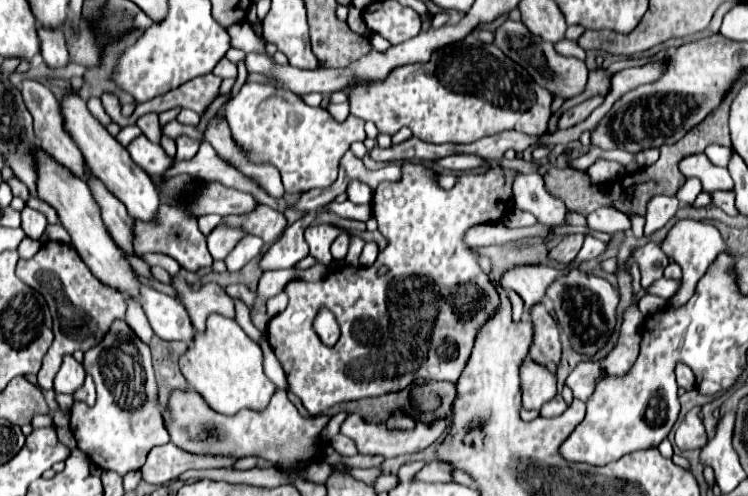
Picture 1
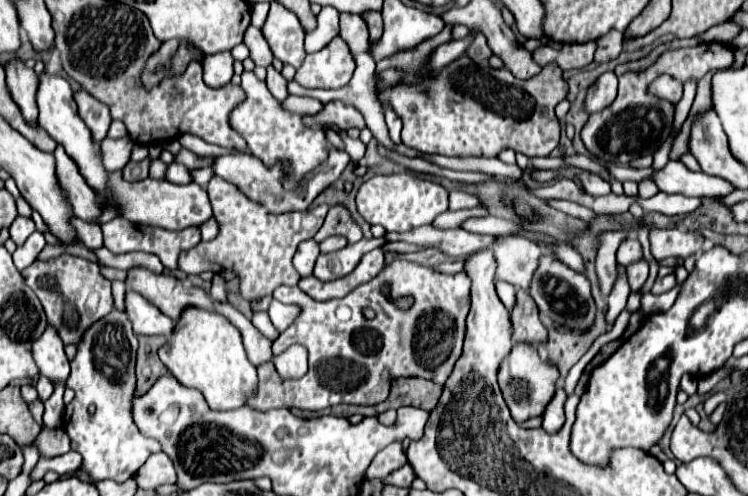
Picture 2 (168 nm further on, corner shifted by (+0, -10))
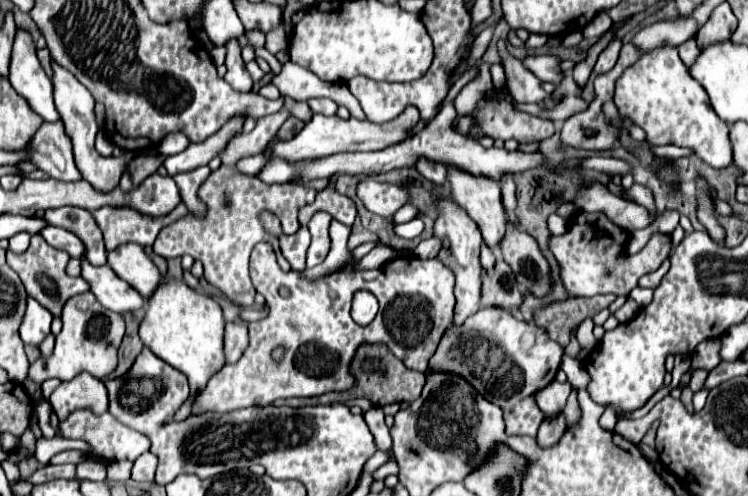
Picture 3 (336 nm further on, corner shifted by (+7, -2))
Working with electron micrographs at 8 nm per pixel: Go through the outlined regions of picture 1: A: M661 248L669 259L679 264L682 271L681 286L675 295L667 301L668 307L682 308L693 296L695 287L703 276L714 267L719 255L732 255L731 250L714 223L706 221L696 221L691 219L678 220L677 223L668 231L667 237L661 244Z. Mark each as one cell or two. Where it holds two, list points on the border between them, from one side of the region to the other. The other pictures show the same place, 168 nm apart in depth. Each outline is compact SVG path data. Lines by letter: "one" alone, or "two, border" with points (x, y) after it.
A: one

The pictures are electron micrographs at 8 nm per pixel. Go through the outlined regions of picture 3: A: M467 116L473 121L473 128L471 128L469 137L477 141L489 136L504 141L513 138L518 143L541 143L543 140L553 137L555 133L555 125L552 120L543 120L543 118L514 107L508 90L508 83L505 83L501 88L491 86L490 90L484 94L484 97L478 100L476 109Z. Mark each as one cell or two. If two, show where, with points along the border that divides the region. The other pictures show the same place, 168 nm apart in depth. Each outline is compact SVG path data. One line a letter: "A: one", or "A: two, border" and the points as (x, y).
A: one

